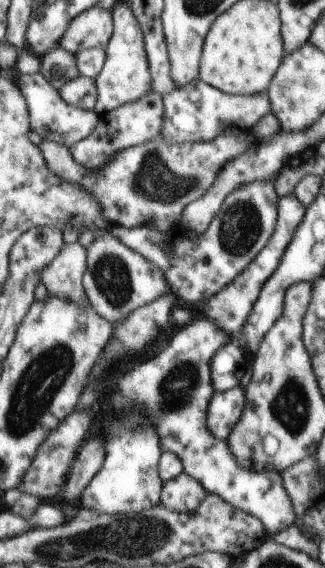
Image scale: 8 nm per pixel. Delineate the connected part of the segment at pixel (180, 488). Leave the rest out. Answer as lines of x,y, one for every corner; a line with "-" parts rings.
182,471
176,478
163,483
161,504
172,512
191,513
200,506
207,493
200,482

